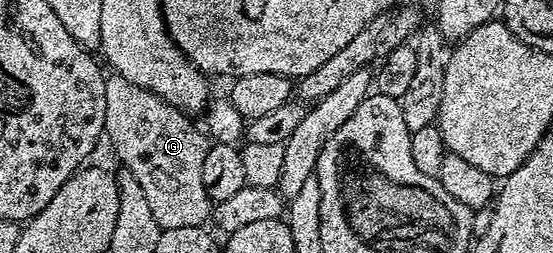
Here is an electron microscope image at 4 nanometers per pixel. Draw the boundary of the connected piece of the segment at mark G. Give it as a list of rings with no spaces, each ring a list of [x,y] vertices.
[[[114,72],[107,75],[105,84],[106,106],[112,110],[116,154],[121,160],[120,164],[142,185],[142,192],[145,193],[154,220],[158,221],[163,230],[204,226],[212,211],[211,198],[202,184],[202,167],[211,146],[207,133],[200,126],[199,129],[192,124],[193,119],[184,111],[174,108],[156,94],[130,84],[121,74]]]

